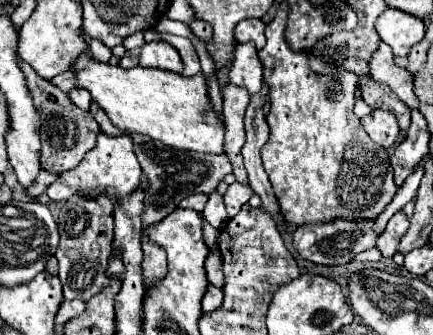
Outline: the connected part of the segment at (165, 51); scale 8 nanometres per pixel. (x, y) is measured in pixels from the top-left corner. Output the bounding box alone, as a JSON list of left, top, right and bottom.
[139,39,183,73]

